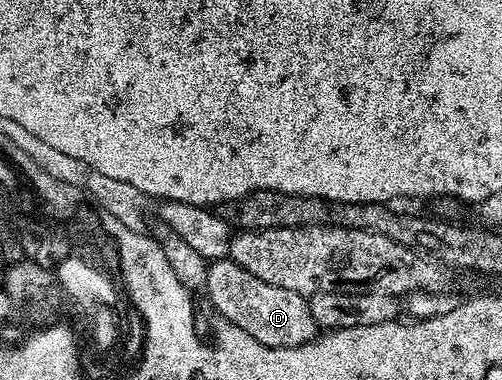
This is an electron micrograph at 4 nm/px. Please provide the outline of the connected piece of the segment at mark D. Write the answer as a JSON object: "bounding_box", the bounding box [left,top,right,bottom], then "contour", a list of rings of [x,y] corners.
{"bounding_box":[204,258,320,348],"contour":[[[229,258],[213,259],[209,263],[204,292],[208,294],[211,304],[216,308],[221,319],[236,324],[236,328],[244,328],[244,332],[248,332],[252,340],[260,340],[260,344],[265,346],[292,348],[305,342],[313,342],[319,333],[320,328],[312,320],[307,295],[288,292],[288,288],[280,288],[276,284],[264,284],[260,276],[252,276],[252,272],[240,268],[240,264],[236,264]]]}

